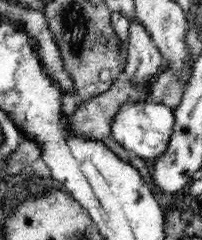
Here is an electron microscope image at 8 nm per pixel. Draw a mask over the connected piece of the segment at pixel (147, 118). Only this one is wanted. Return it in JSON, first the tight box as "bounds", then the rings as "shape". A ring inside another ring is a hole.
{"bounds":[111,101,175,161],"shape":[[[139,101],[127,110],[119,110],[111,120],[111,133],[115,141],[123,146],[131,154],[153,161],[163,152],[167,152],[169,138],[173,134],[173,124],[175,124],[174,110],[161,103]]]}

